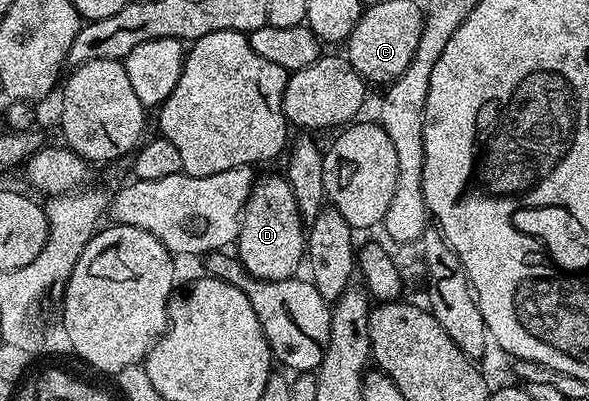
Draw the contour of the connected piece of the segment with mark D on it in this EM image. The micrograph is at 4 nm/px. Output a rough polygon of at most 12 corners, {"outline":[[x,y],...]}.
{"outline":[[285,176],[255,180],[236,256],[259,281],[295,276],[306,235]]}

